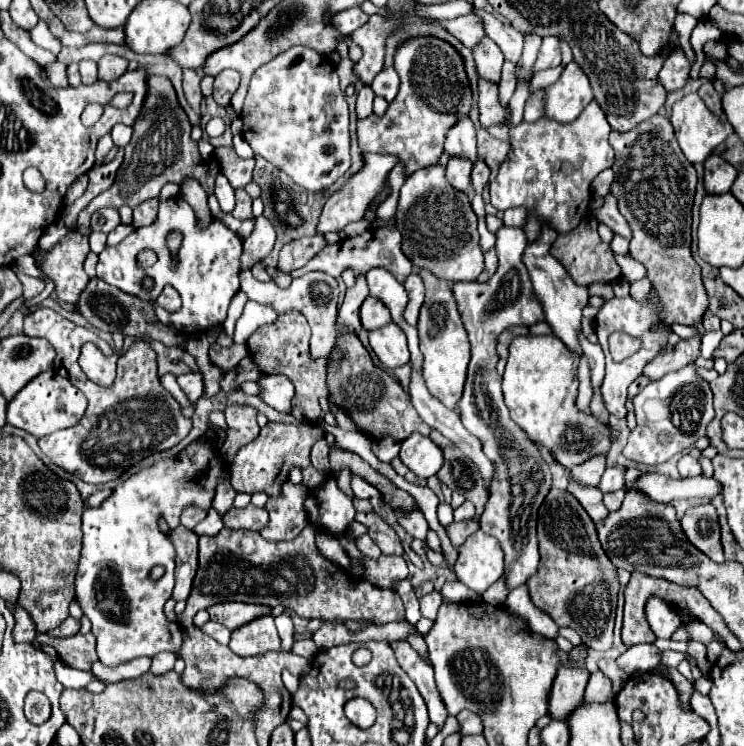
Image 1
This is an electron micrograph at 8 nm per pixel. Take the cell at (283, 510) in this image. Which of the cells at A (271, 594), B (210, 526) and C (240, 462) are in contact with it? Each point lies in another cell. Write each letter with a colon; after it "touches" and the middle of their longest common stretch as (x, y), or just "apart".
A: touches (284, 539)
B: apart
C: touches (280, 489)

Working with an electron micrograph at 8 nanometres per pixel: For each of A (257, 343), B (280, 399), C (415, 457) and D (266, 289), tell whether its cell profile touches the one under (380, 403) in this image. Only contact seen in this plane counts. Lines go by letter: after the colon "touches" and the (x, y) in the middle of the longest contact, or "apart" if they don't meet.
A: touches (325, 379)
B: apart
C: touches (415, 432)
D: touches (333, 346)

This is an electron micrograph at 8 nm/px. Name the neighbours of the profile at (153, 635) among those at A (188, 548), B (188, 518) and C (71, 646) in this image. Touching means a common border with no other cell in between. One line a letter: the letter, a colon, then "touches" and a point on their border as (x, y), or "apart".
A: touches (174, 559)
B: touches (188, 507)
C: touches (95, 644)

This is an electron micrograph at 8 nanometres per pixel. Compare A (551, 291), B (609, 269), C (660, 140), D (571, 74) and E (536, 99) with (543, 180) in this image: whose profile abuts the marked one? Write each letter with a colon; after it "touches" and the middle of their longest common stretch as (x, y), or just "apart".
A: touches (541, 230)
B: touches (574, 227)
C: touches (612, 148)
D: touches (568, 122)
E: touches (534, 121)

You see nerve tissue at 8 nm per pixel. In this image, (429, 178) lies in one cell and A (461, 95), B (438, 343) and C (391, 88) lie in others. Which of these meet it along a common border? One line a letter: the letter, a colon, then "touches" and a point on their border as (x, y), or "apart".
A: touches (422, 168)
B: touches (434, 275)
C: apart

